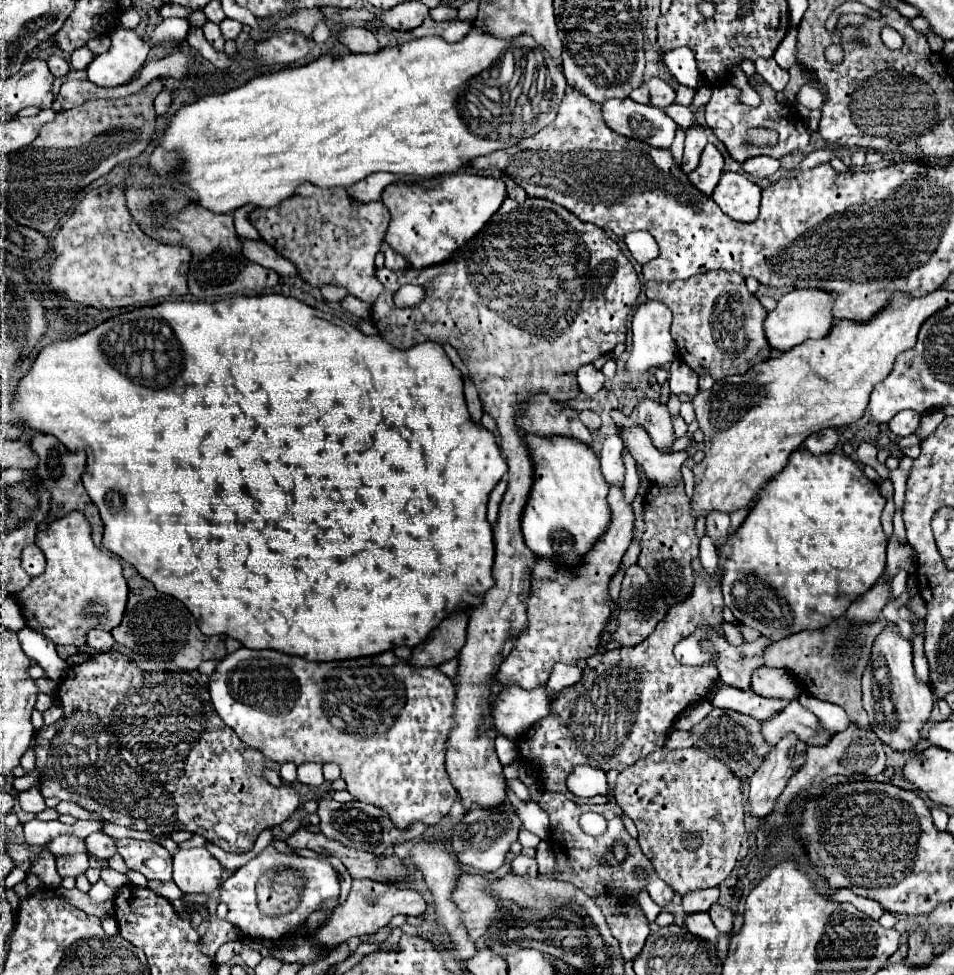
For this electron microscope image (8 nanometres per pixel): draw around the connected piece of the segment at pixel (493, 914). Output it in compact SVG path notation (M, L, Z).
M461 875L457 891L453 893L453 903L461 907L465 929L473 941L477 941L487 931L487 927L501 917L501 913L495 911L497 899L489 897L485 891L489 881L493 881L489 875Z

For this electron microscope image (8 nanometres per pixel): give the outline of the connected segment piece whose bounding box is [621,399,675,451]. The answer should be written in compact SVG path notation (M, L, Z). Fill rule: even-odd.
M641 399L633 413L625 419L621 419L623 425L641 425L649 433L653 445L661 451L669 451L671 443L675 441L671 415L665 407L665 403L655 399Z

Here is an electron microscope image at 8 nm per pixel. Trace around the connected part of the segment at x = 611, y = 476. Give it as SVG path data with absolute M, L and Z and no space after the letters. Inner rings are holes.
M615 433L615 435L605 437L603 451L599 455L605 481L617 487L623 487L623 477L625 477L625 465L621 459L621 451L623 451L623 443L621 443L621 437Z

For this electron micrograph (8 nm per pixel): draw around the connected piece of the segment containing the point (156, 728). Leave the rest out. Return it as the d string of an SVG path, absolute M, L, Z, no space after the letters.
M109 651L109 653L91 655L85 663L69 667L67 677L59 683L59 699L63 703L63 717L59 721L55 721L51 727L41 729L37 735L37 743L35 743L37 771L41 777L41 785L39 785L41 795L77 803L83 809L93 811L93 813L101 815L105 821L115 823L115 825L125 825L131 829L149 831L153 835L171 835L173 831L191 831L191 833L203 835L207 841L221 847L223 851L233 851L233 853L251 851L257 835L263 829L281 825L299 807L297 789L291 785L287 785L287 787L271 787L269 785L269 781L263 775L267 765L265 765L265 757L261 755L261 751L245 745L231 727L225 725L225 729L223 729L223 721L217 717L217 713L213 709L209 691L205 687L201 687L189 673L145 673L129 661L131 659L127 655L117 653L117 651Z

